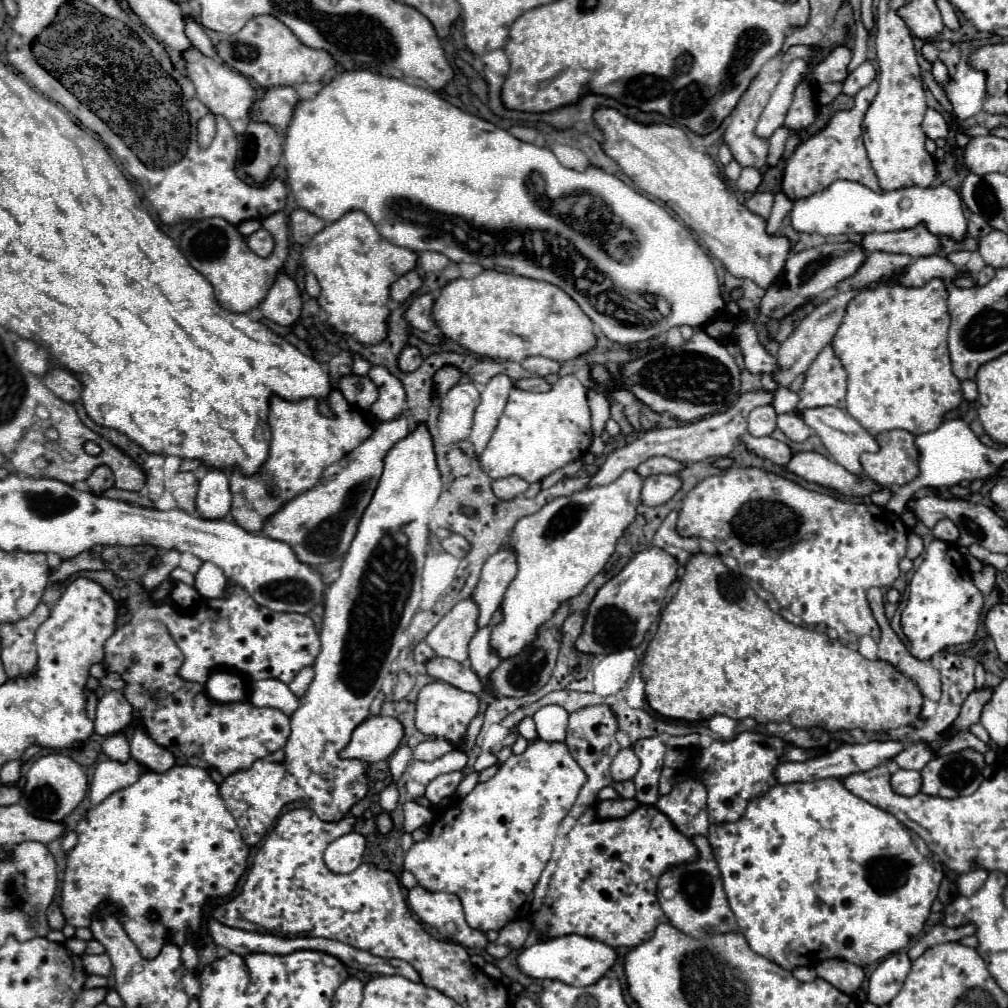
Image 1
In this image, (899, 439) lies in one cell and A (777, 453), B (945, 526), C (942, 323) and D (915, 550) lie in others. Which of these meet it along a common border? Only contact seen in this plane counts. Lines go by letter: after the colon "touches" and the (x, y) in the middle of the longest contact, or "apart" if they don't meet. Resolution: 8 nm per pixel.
A: apart
B: apart
C: touches (896, 429)
D: apart

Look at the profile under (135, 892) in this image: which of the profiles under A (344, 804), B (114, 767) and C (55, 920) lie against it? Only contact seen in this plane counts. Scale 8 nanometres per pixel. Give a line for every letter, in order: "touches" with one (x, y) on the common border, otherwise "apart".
A: touches (233, 818)
B: touches (119, 789)
C: touches (62, 914)

